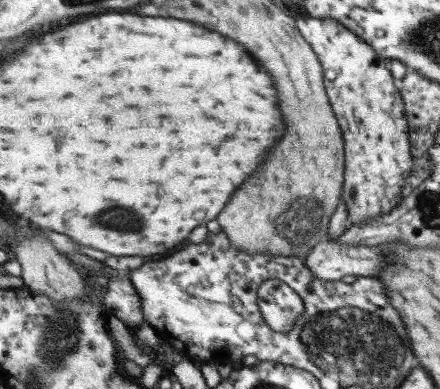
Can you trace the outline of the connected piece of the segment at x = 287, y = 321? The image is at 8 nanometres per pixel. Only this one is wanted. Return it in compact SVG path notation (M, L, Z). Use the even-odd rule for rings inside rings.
M282 279L267 280L258 289L258 294L264 319L278 333L289 334L296 319L306 311L302 296Z

